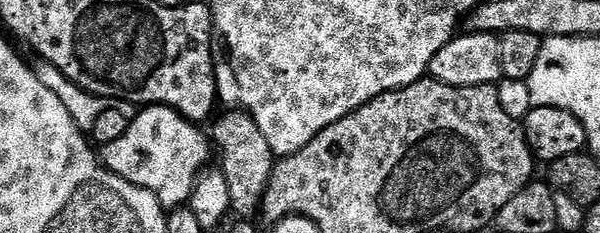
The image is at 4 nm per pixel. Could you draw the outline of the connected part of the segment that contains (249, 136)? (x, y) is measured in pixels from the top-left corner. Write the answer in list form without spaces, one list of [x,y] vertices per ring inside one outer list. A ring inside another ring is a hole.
[[[233,110],[224,112],[222,116],[219,114],[213,120],[215,123],[212,139],[216,144],[217,154],[218,151],[222,154],[220,170],[228,181],[228,197],[231,208],[242,214],[239,216],[254,217],[254,214],[256,216],[259,214],[262,199],[266,195],[268,183],[274,172],[276,156],[268,145],[268,137],[264,137],[264,133],[260,133],[260,125],[256,125],[254,118],[247,115],[245,110]]]

